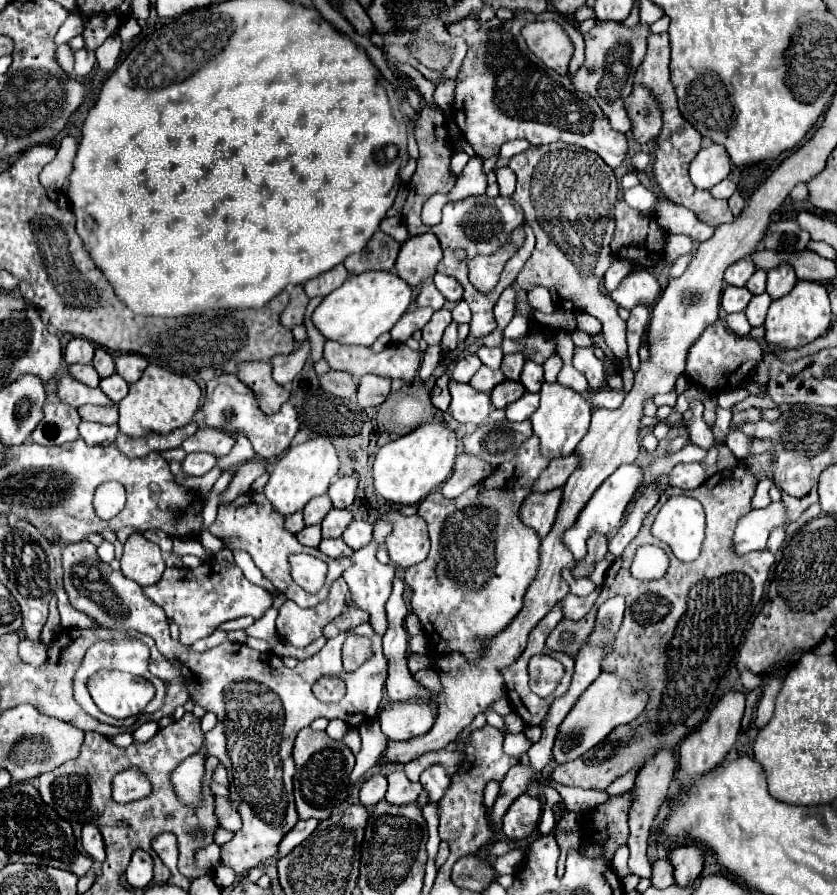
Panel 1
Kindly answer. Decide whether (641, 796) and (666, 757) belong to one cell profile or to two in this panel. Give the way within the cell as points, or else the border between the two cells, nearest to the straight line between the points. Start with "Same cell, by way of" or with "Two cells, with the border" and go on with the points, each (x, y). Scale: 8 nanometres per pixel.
Same cell, by way of (657, 778)

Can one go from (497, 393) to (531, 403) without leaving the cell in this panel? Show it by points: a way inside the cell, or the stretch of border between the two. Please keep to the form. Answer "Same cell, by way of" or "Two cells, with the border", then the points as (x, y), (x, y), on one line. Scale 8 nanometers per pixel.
Two cells, with the border (506, 409), (506, 406), (509, 406), (512, 402), (516, 402), (516, 400), (519, 400), (527, 391)

